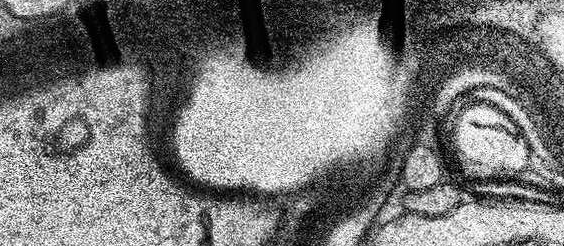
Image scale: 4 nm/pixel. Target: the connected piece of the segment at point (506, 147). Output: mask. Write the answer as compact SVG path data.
M470 102L456 112L452 123L453 147L467 166L485 175L517 175L520 171L530 170L529 147L524 133L507 113L501 112L495 105Z

